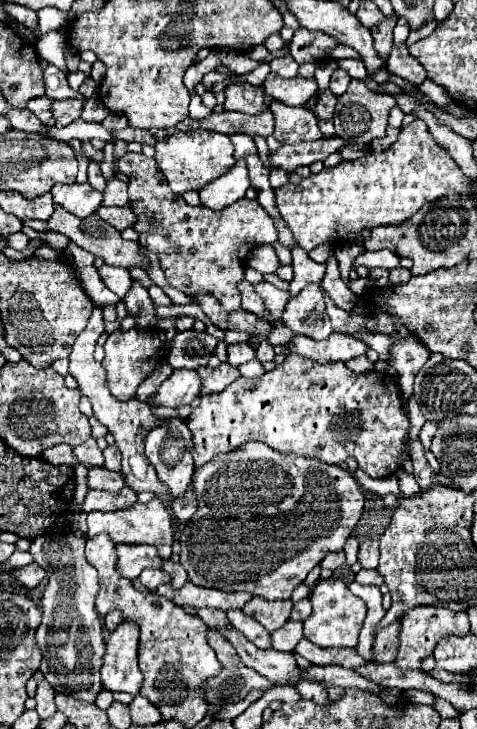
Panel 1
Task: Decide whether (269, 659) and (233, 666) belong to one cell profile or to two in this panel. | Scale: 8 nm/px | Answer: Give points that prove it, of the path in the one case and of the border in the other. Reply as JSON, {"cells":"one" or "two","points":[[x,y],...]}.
{"cells":"two","points":[[217,630],[225,639],[225,642],[232,644],[235,652],[246,667],[254,669],[254,671],[257,671],[276,685]]}

